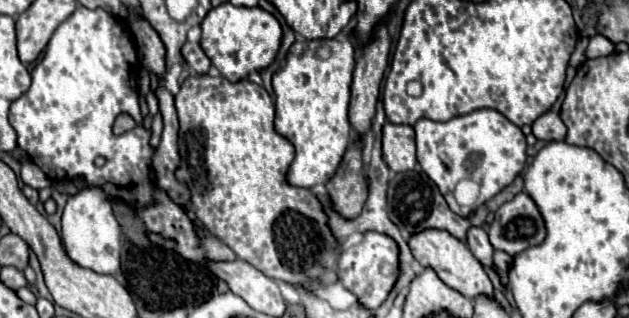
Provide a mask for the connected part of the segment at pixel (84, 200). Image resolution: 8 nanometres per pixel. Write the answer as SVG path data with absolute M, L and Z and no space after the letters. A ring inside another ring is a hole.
M86 188L74 196L68 196L68 204L62 214L62 240L68 256L94 272L114 274L120 266L120 224L112 212L112 198L100 188Z

